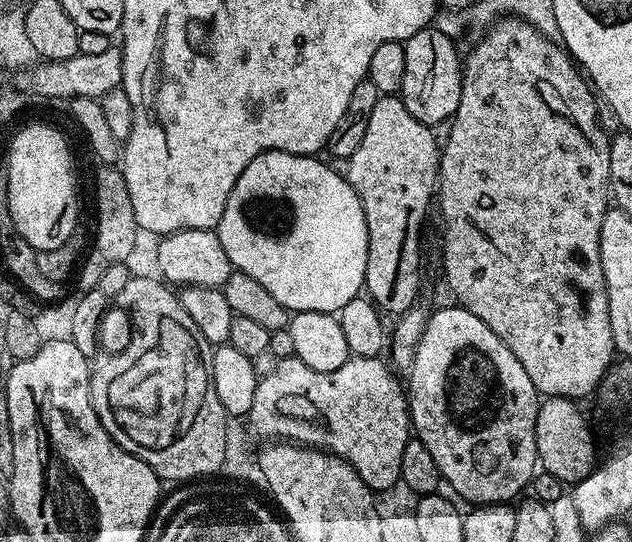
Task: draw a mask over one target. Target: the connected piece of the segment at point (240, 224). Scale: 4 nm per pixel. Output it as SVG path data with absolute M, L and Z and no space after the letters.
M262 152L245 170L227 195L225 214L217 229L221 246L229 254L232 269L249 274L261 282L281 306L292 313L338 313L355 296L364 291L367 279L367 227L361 198L342 171L334 172L315 156L298 156L288 152Z

